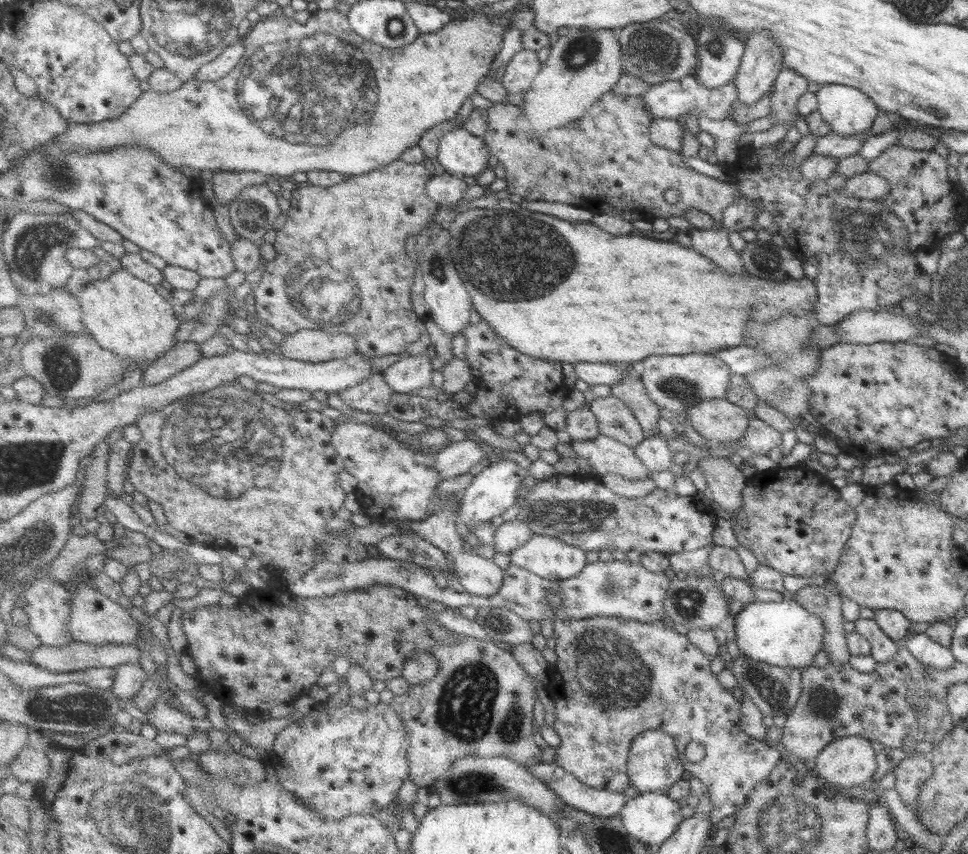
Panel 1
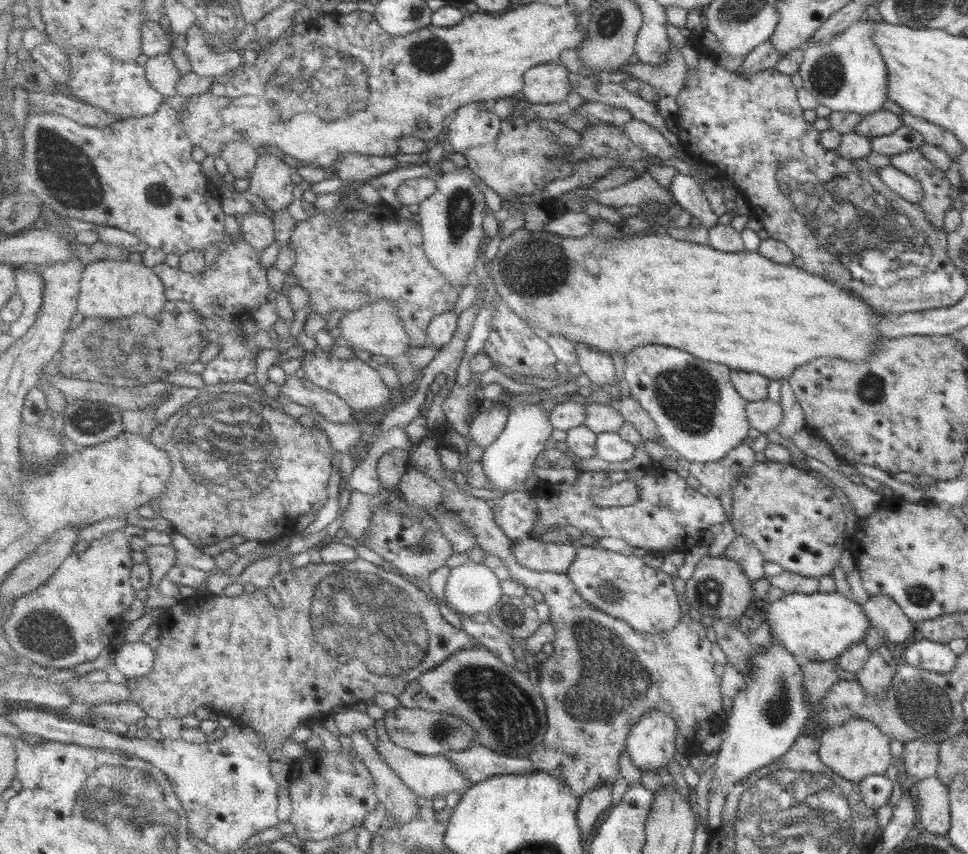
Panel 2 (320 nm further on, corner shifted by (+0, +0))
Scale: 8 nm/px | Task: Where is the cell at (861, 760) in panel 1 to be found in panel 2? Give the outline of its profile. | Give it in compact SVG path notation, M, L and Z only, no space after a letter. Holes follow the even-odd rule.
M851 718L841 725L831 726L819 737L819 759L842 778L858 783L870 775L883 775L892 764L891 740L881 734L877 726L869 720Z

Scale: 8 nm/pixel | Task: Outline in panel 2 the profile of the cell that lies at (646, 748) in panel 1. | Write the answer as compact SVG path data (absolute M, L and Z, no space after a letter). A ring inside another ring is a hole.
M664 711L641 718L629 739L628 752L642 771L666 769L678 755L679 724Z

